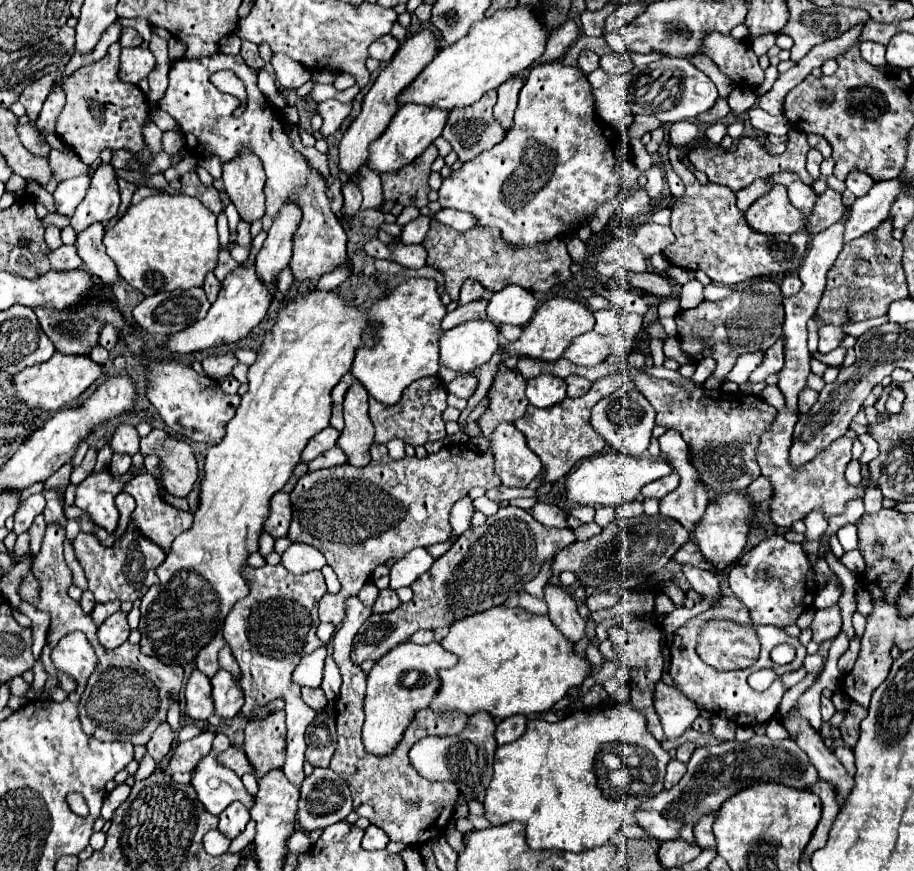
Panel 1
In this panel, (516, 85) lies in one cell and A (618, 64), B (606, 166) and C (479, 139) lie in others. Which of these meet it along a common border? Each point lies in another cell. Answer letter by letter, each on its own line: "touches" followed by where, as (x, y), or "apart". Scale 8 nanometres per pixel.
A: apart
B: touches (516, 105)
C: touches (494, 115)

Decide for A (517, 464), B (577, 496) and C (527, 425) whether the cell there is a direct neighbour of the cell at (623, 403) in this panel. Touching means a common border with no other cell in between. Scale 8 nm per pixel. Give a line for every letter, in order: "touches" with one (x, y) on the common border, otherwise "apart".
A: apart
B: touches (628, 453)
C: touches (595, 404)

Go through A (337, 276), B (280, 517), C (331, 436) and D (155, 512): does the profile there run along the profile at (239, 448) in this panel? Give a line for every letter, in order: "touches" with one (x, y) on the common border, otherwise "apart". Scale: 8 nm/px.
A: touches (325, 290)
B: touches (269, 509)
C: touches (309, 440)
D: touches (180, 533)

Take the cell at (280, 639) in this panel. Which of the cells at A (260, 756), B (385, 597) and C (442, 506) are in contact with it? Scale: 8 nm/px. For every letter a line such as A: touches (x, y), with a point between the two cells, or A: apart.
A: touches (284, 738)
B: apart
C: touches (318, 606)

